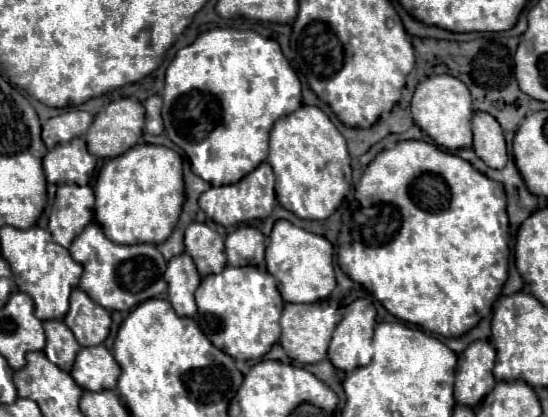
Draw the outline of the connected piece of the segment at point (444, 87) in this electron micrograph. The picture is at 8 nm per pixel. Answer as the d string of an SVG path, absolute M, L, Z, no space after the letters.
M430 76L428 80L420 82L416 86L416 92L412 96L412 118L414 122L442 148L456 150L456 148L470 148L472 146L473 134L470 128L472 120L472 98L468 94L468 88L464 82L460 82L454 76Z

